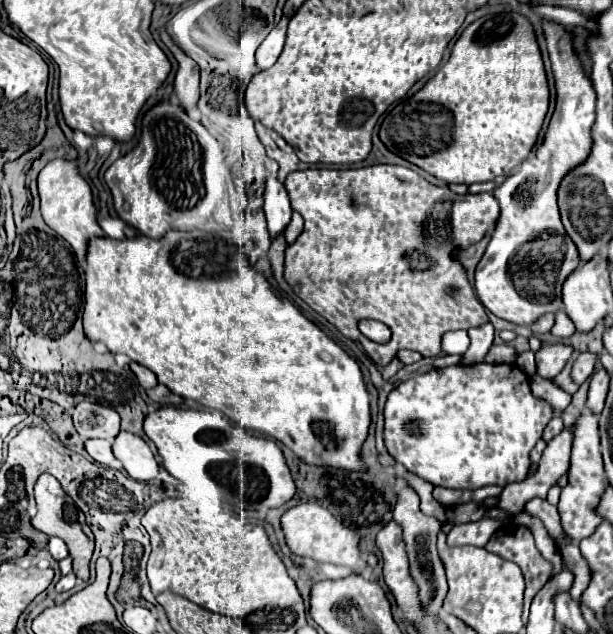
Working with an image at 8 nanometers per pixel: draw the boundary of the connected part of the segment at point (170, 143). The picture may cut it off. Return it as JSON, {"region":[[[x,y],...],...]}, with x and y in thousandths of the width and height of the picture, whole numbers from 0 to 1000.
{"region":[[[266,161],[240,174],[230,186],[230,224],[201,249],[188,252],[171,271],[171,287],[181,297],[188,331],[204,350],[204,372],[266,375],[276,363],[370,363],[380,353],[377,322],[387,309],[377,265],[364,246],[361,227],[334,205],[331,196],[312,189],[302,174],[282,161]]]}

